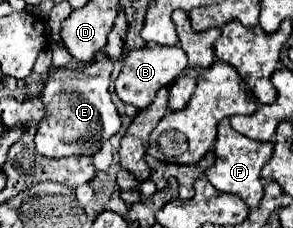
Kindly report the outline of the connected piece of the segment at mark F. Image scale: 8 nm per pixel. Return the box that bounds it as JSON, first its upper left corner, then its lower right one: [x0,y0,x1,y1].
[205,119,273,207]

